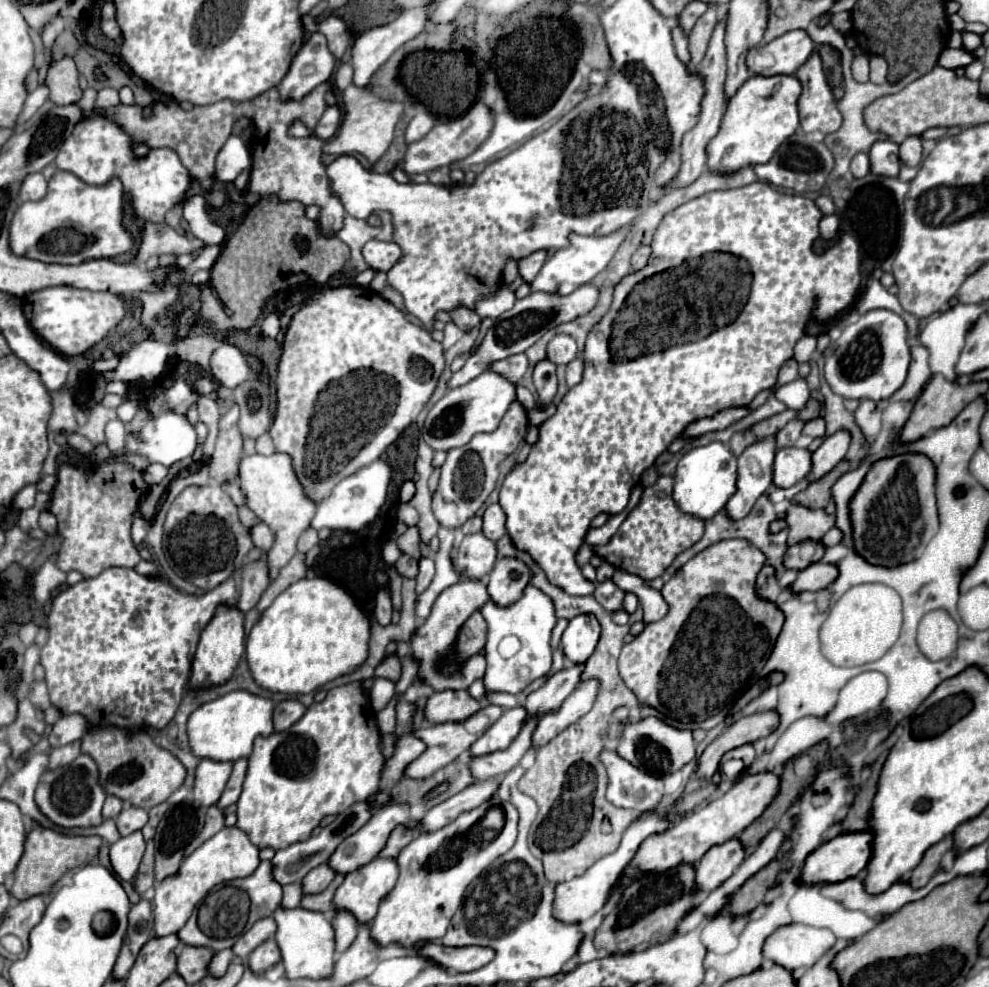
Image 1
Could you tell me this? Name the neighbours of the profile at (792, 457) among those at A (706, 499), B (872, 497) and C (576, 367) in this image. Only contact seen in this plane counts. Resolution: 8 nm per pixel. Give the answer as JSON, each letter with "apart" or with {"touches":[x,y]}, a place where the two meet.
{"A":"apart","B":"apart","C":"apart"}

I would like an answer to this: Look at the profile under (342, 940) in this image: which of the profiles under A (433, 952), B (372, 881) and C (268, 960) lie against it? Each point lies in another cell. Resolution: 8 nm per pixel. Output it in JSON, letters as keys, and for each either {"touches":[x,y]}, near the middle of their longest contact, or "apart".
{"A":"apart","B":{"touches":[348,912]},"C":"apart"}

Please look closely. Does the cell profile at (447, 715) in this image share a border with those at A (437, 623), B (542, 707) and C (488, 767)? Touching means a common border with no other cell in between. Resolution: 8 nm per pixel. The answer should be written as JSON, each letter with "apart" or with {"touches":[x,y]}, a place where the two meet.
{"A":{"touches":[450,690]},"B":"apart","C":"apart"}

